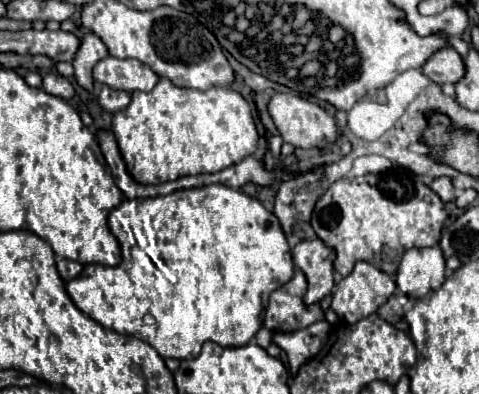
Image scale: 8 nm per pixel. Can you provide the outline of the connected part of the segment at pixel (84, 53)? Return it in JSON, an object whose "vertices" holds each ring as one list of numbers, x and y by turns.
{"vertices":[[87,32,83,38,81,38,81,46,77,50,77,56,73,60,73,68,75,68,75,78,77,82,87,90,87,92,95,92,93,86,95,86,95,80,91,76,91,70,93,66,103,60,107,56,107,46,93,34,93,32]]}

